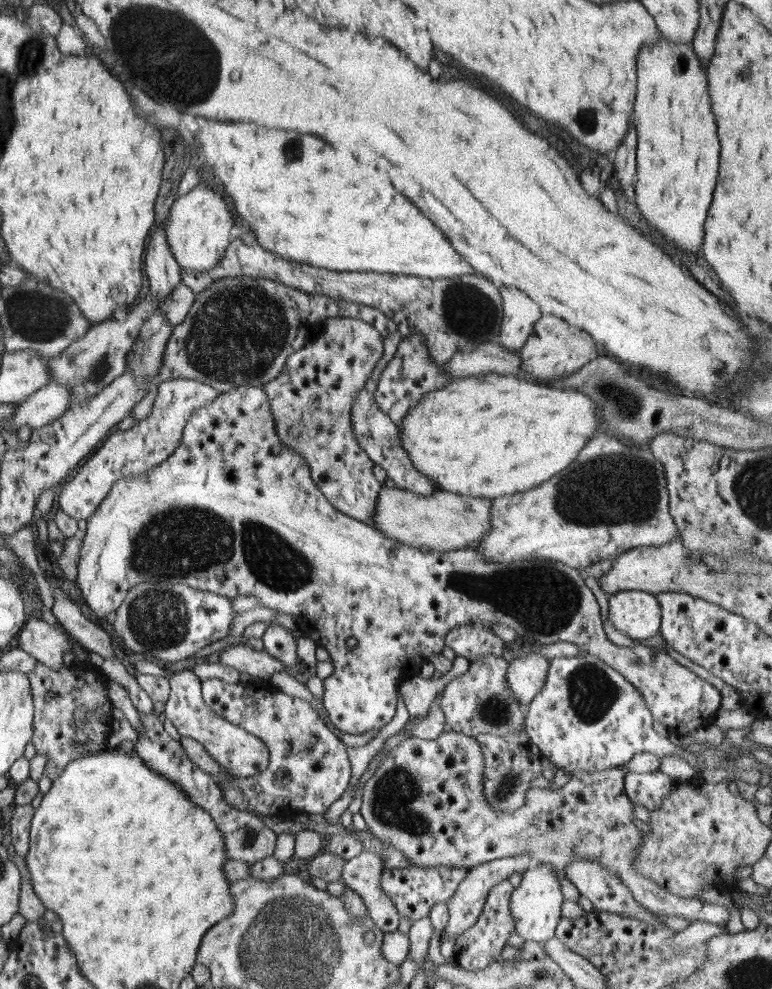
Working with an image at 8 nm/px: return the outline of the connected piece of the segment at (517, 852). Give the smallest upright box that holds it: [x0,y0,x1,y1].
[361,730,701,923]

